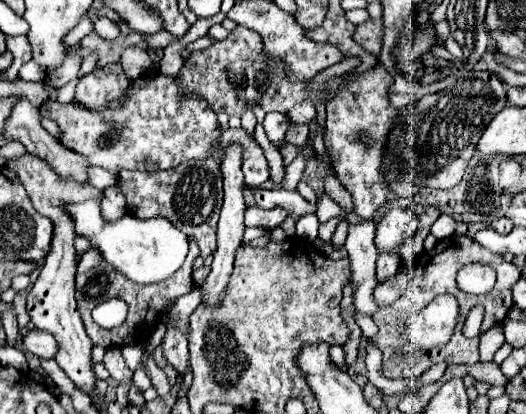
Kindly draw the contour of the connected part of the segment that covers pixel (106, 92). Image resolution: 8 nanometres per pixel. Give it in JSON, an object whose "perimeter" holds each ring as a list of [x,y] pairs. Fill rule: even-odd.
{"perimeter":[[[109,64],[79,80],[75,100],[77,104],[85,104],[85,108],[105,108],[109,100],[121,98],[129,84],[131,80],[125,76],[121,64]]]}

